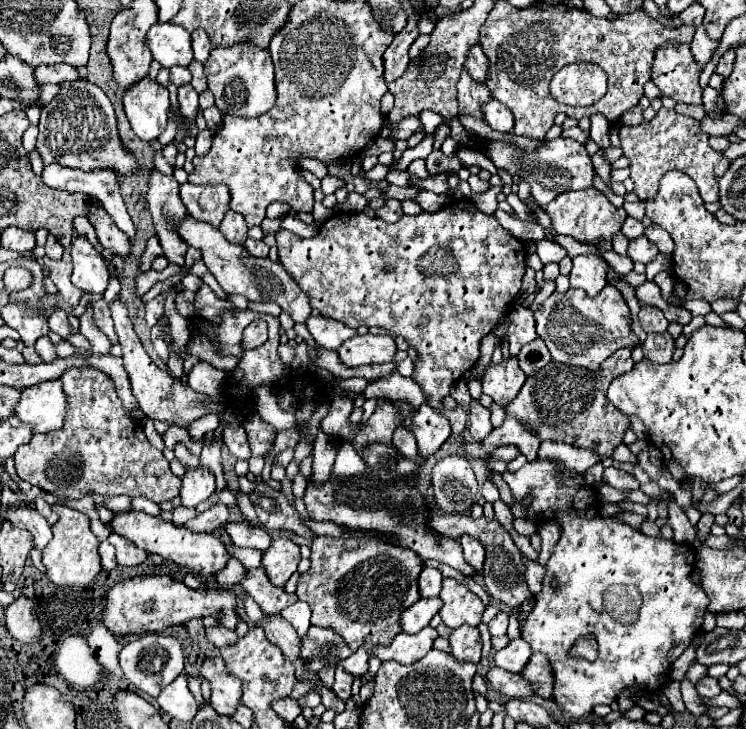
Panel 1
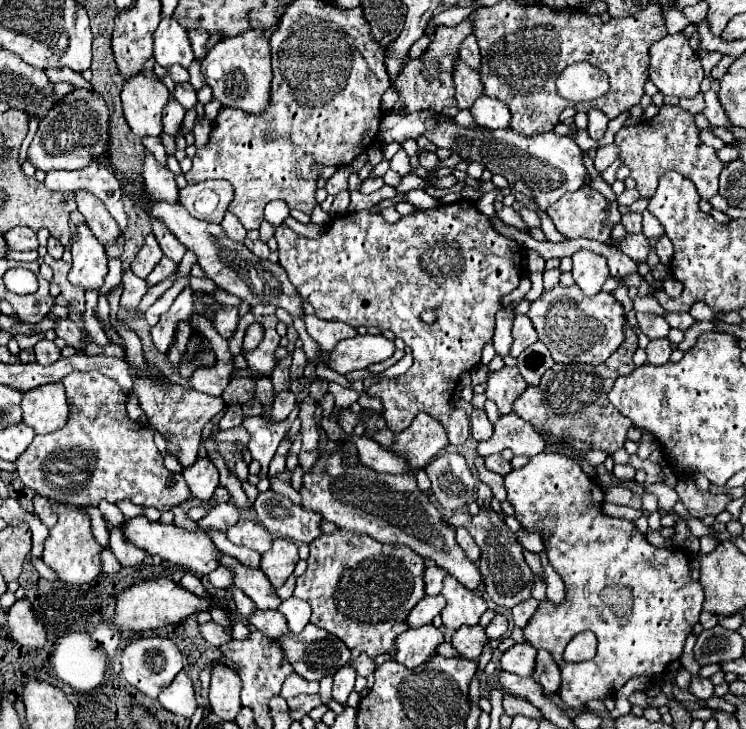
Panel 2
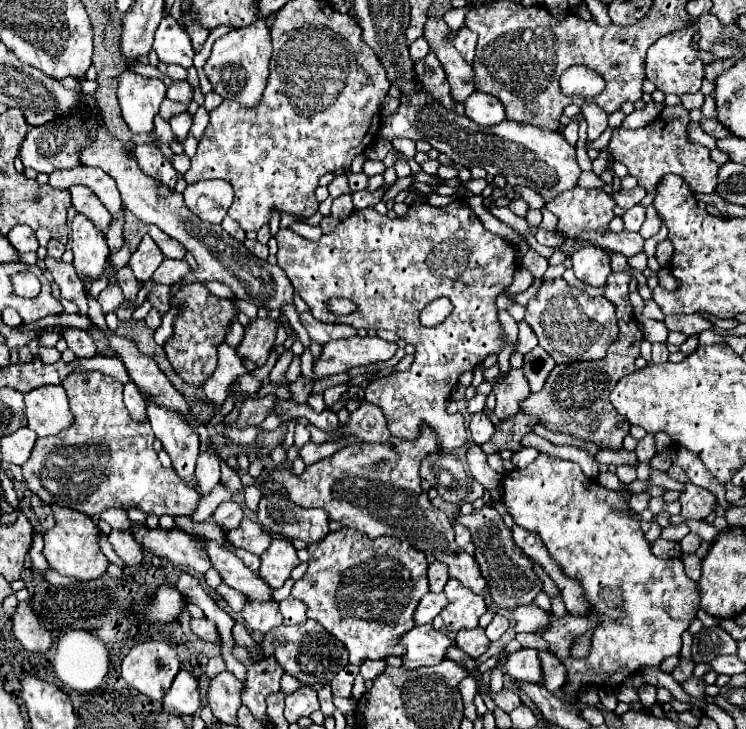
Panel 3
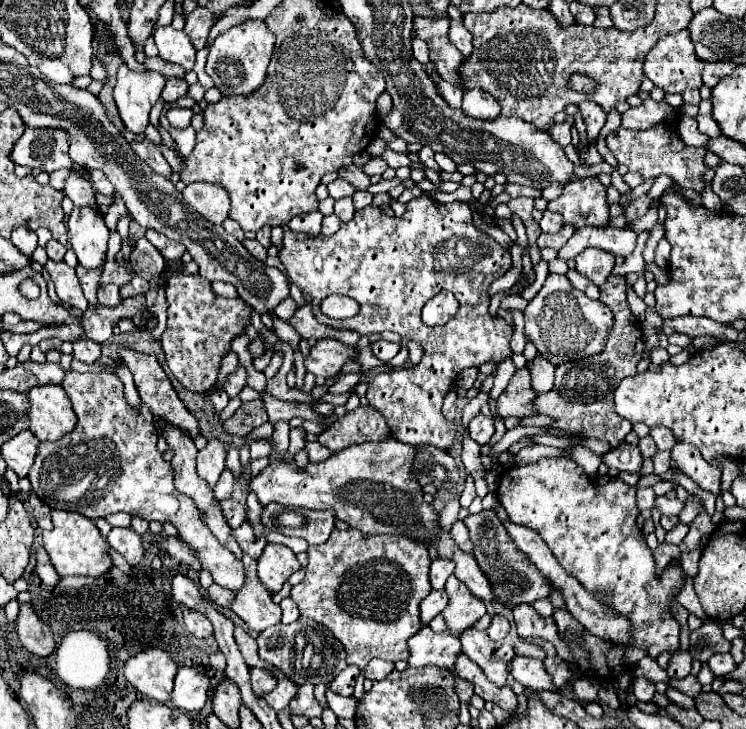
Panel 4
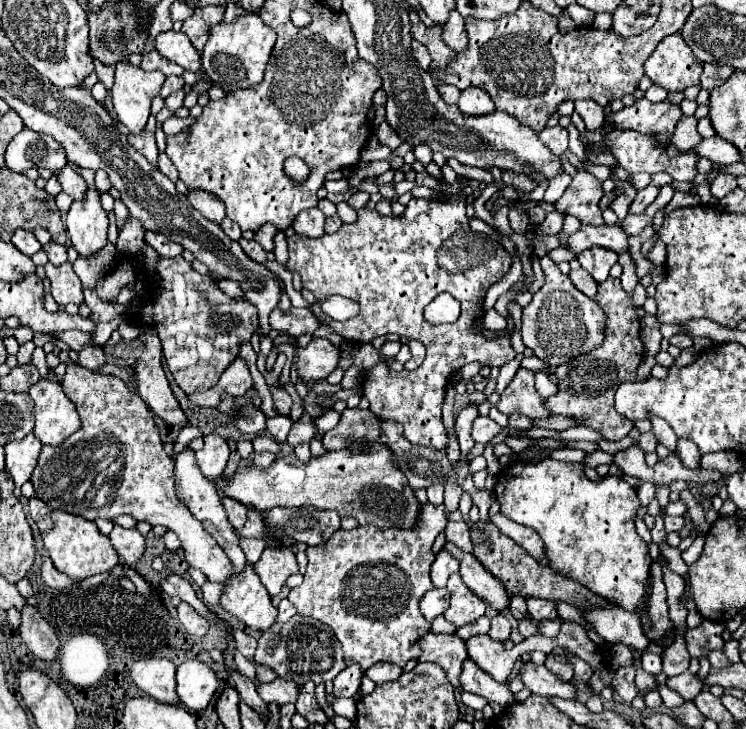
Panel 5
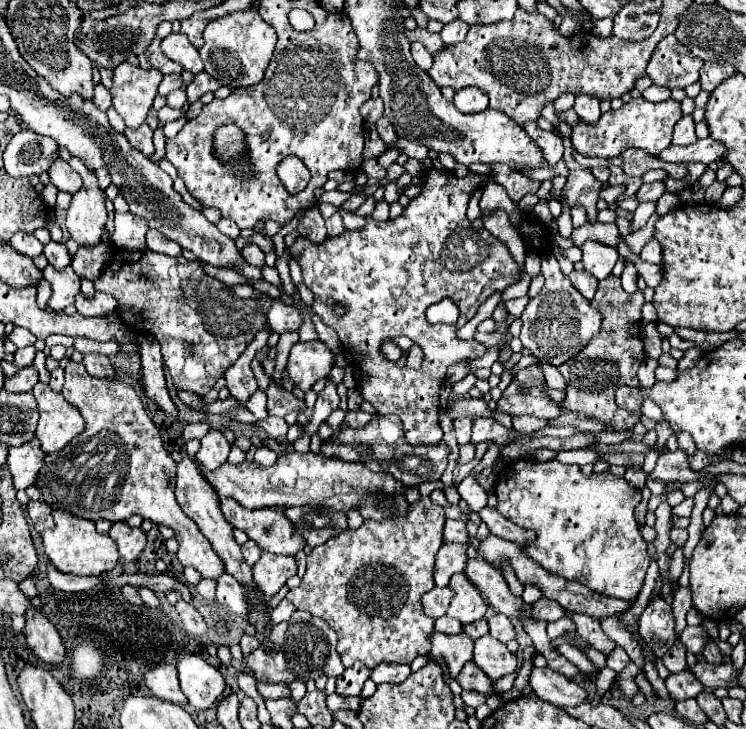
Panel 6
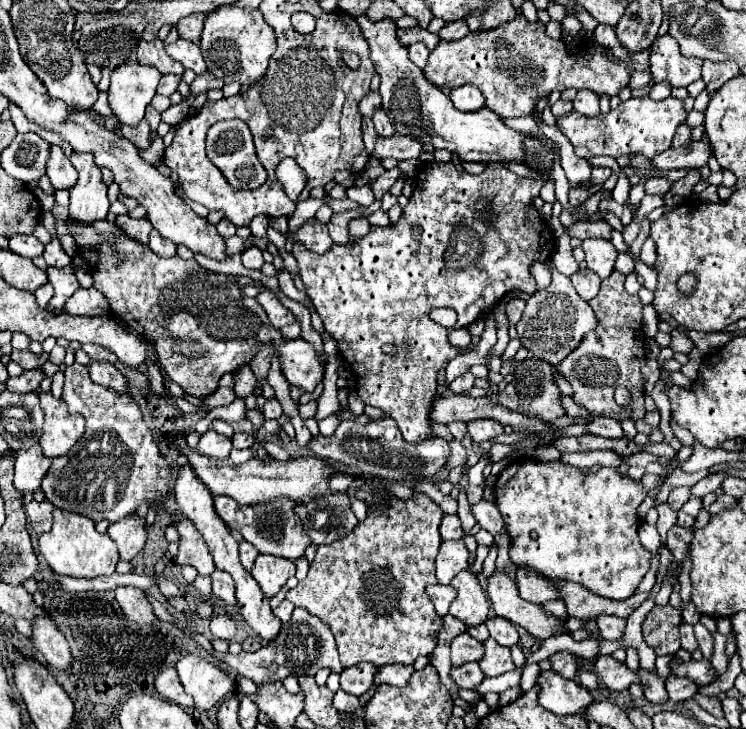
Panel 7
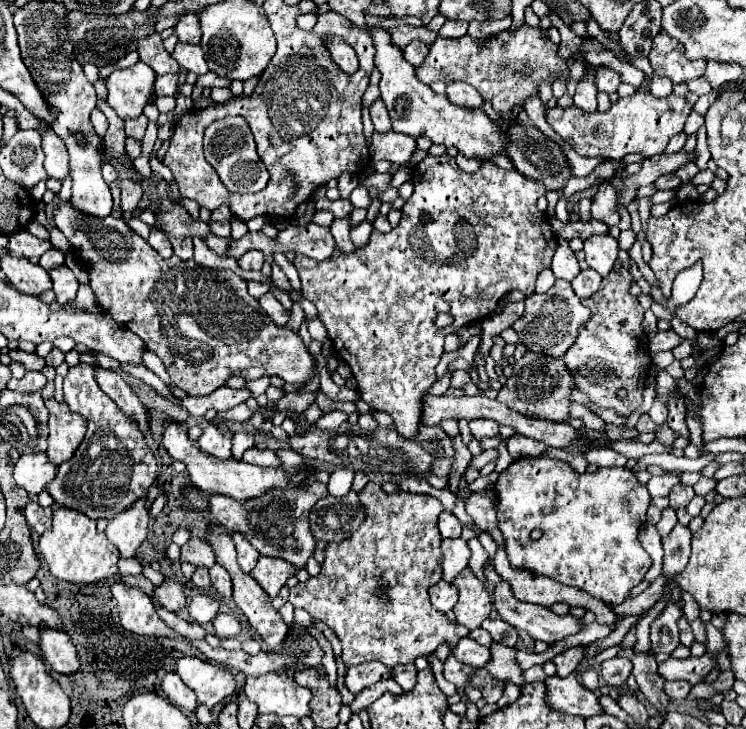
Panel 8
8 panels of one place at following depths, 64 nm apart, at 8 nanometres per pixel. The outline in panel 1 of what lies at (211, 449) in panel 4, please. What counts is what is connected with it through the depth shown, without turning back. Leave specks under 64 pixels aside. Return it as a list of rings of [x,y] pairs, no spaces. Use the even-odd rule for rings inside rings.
[[[198,466],[198,468],[186,468],[182,476],[182,506],[196,508],[200,502],[210,498],[216,490],[216,478],[212,470]]]

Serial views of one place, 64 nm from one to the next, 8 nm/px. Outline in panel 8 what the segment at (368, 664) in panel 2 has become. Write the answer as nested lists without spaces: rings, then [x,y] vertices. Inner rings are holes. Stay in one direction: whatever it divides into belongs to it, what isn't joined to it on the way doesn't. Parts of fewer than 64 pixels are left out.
[[[404,664],[400,668],[392,668],[392,674],[394,674],[394,680],[404,688],[404,690],[412,690],[416,686],[416,666],[414,664]]]

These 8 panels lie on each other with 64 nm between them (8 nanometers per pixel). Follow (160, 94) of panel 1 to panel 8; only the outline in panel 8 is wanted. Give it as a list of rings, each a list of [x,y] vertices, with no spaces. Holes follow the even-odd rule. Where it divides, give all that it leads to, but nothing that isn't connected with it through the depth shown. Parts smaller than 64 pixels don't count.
[[[138,62],[130,68],[122,68],[112,72],[106,78],[108,88],[108,104],[116,110],[120,118],[136,118],[142,114],[142,108],[146,106],[150,98],[150,88],[154,86],[156,72],[146,66],[144,62]]]

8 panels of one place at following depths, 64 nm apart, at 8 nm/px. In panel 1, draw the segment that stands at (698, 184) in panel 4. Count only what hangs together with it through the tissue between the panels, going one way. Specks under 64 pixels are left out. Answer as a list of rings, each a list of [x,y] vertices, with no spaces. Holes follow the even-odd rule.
[[[660,108],[650,122],[644,120],[638,126],[622,126],[618,130],[618,136],[620,136],[620,148],[624,150],[624,156],[630,160],[630,178],[636,184],[634,192],[638,194],[640,200],[654,200],[656,198],[658,182],[660,182],[660,178],[668,170],[682,170],[684,174],[688,174],[696,182],[696,186],[698,186],[700,196],[702,196],[704,202],[718,202],[718,180],[728,170],[730,162],[708,144],[708,134],[704,134],[700,130],[700,122],[698,120],[694,120],[690,116],[676,114],[676,110]]]

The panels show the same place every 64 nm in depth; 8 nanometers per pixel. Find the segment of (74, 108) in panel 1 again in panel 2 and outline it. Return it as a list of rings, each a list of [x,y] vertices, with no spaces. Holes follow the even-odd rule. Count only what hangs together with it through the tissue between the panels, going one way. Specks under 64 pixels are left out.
[[[76,88],[64,96],[64,104],[38,124],[34,140],[28,148],[28,162],[44,172],[78,170],[92,164],[92,156],[108,152],[108,108],[94,90]]]

